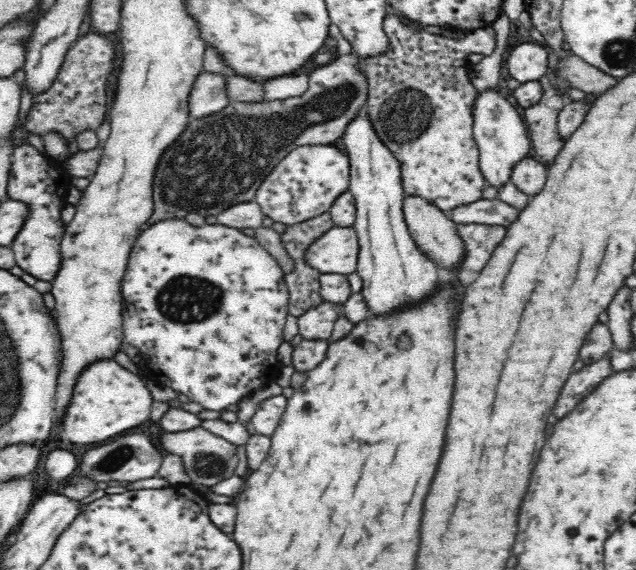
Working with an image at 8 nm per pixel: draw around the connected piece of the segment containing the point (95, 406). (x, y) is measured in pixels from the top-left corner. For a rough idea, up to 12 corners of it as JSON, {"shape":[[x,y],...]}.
{"shape":[[112,359],[76,379],[62,439],[100,443],[150,419],[144,381]]}

